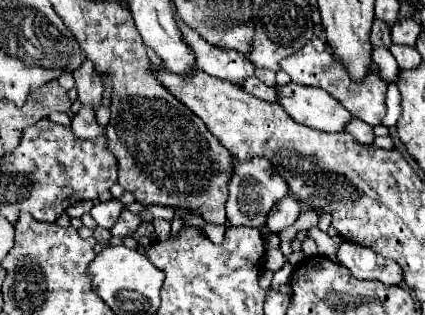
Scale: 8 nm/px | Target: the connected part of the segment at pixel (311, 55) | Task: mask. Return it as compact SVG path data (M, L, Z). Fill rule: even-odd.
M314 37L294 55L280 61L282 71L286 71L294 83L320 87L320 89L328 91L332 97L336 97L358 119L366 121L372 127L380 125L386 115L386 89L388 89L388 83L380 77L380 67L374 63L372 67L368 67L368 79L364 79L364 83L352 83L352 79L348 79L348 73L344 71L344 67L338 67L338 65L340 63L336 63L336 59L332 59L332 53L328 51L328 43L324 43L320 37Z

